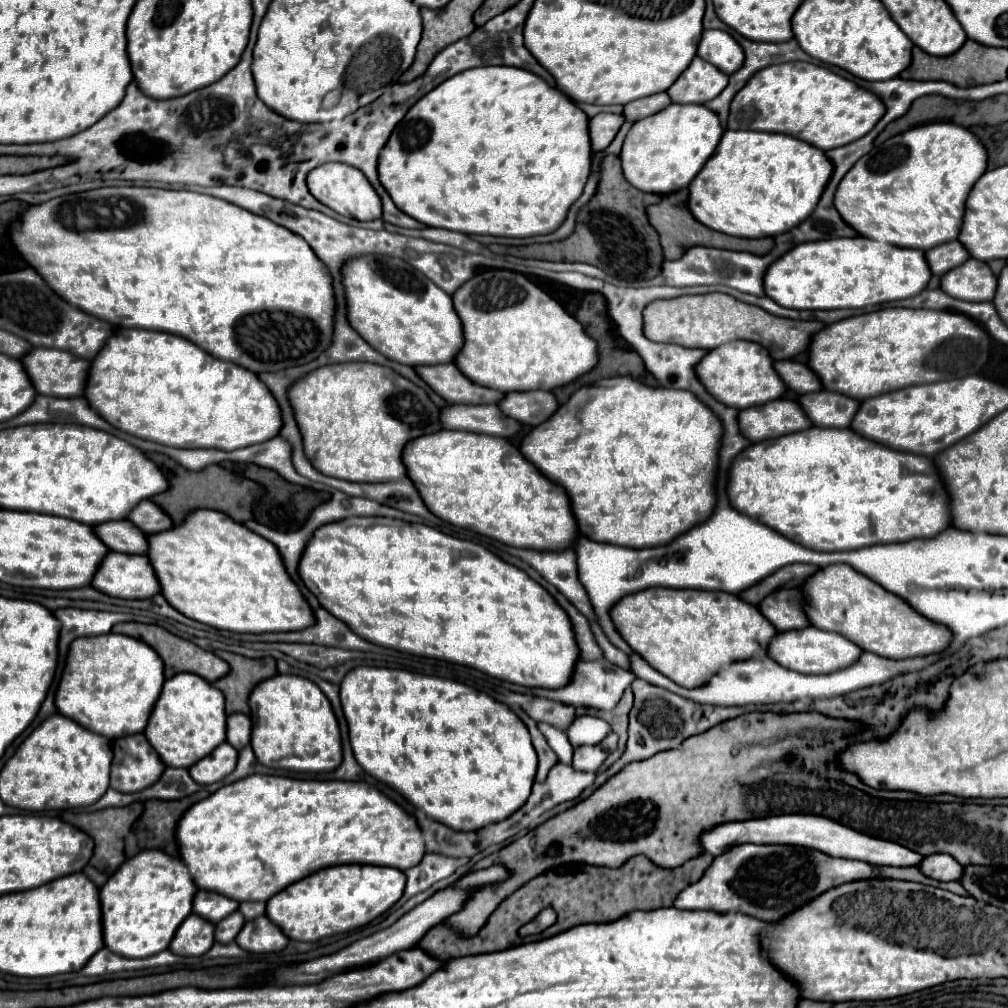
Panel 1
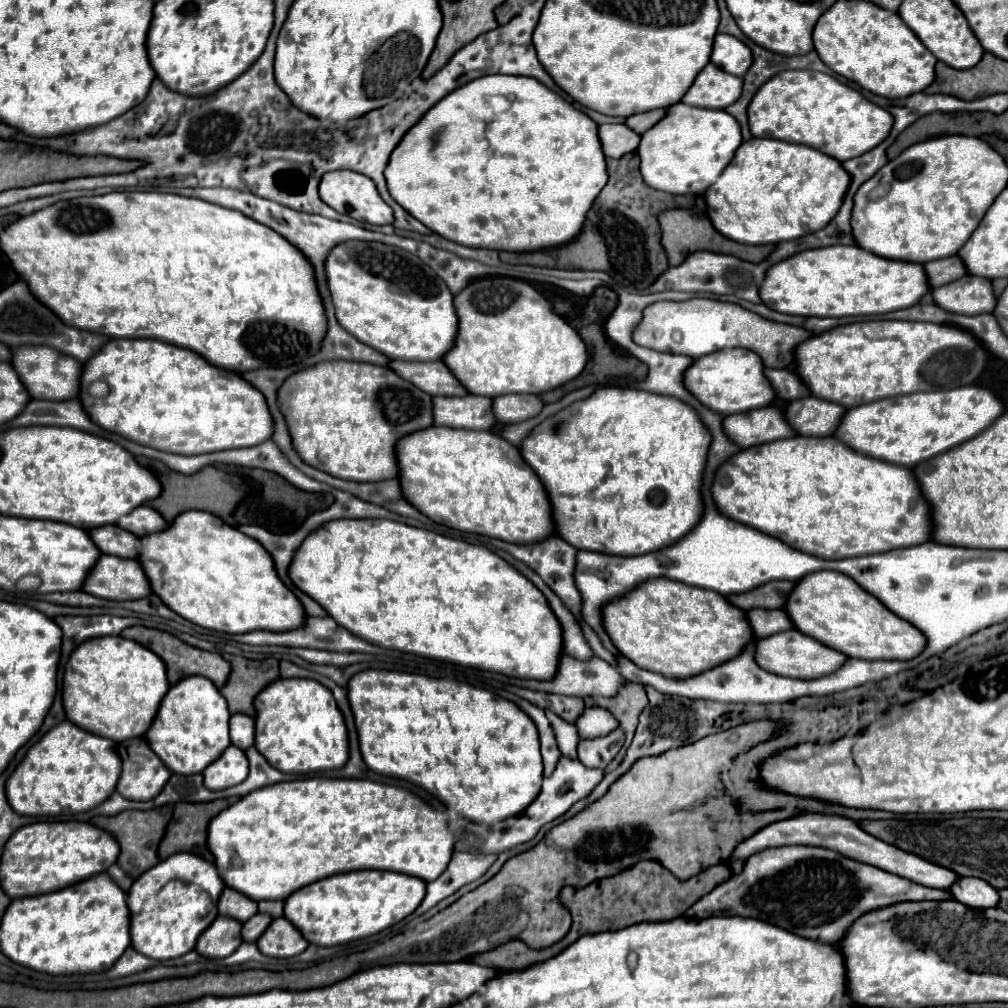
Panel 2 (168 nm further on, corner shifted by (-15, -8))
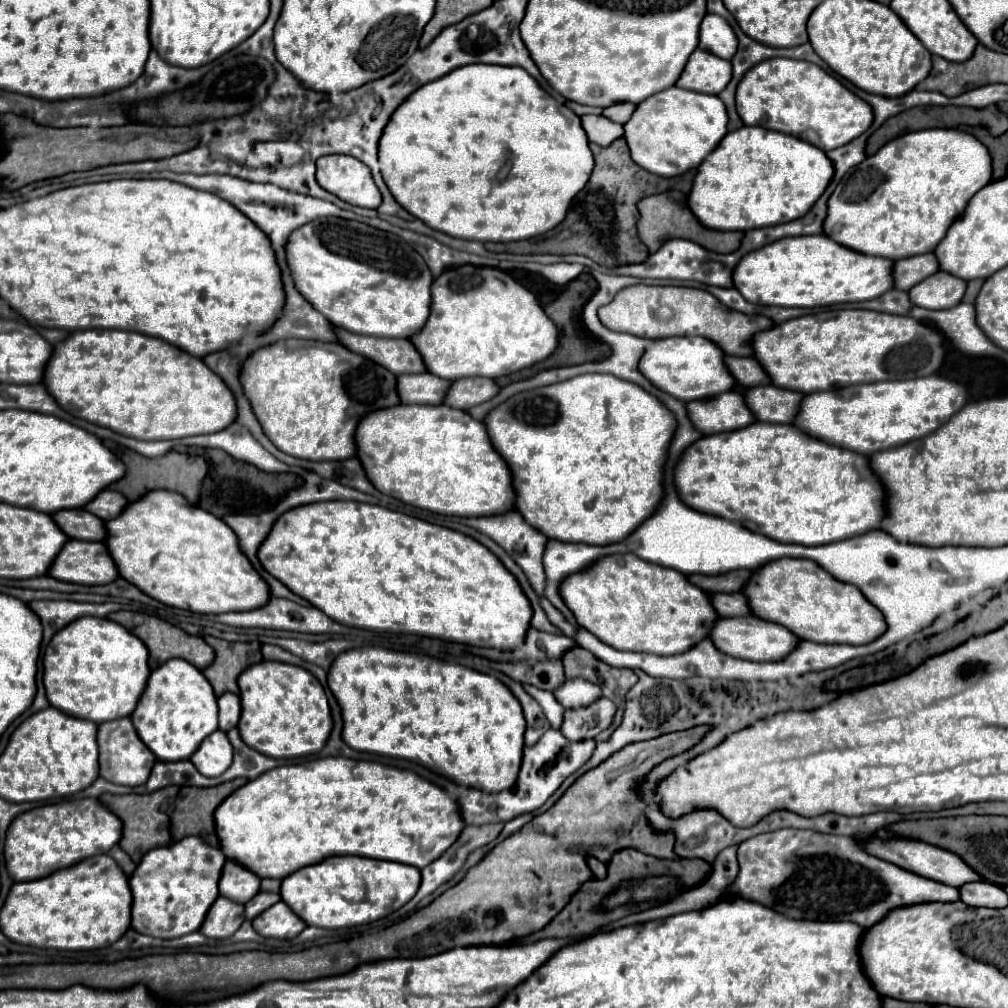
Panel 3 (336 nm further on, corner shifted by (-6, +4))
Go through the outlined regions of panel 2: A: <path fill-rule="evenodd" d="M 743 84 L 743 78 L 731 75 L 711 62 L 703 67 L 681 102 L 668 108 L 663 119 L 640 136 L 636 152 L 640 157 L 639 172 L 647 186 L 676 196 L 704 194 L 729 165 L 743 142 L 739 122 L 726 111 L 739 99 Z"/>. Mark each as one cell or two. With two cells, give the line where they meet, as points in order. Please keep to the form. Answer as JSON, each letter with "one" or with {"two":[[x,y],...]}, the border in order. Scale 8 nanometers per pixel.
{"A":{"two":[[681,102],[693,106],[722,108],[725,110]]}}

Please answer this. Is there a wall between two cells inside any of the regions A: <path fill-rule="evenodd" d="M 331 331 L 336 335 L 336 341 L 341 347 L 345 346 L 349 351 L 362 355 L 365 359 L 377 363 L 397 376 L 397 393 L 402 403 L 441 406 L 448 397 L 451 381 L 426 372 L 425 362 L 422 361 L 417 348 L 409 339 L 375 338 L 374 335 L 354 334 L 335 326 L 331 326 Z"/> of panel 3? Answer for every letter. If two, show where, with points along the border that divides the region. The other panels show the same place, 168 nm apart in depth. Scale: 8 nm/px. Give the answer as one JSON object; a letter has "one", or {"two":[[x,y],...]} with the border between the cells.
{"A":{"two":[[427,372],[403,373],[397,376]]}}

